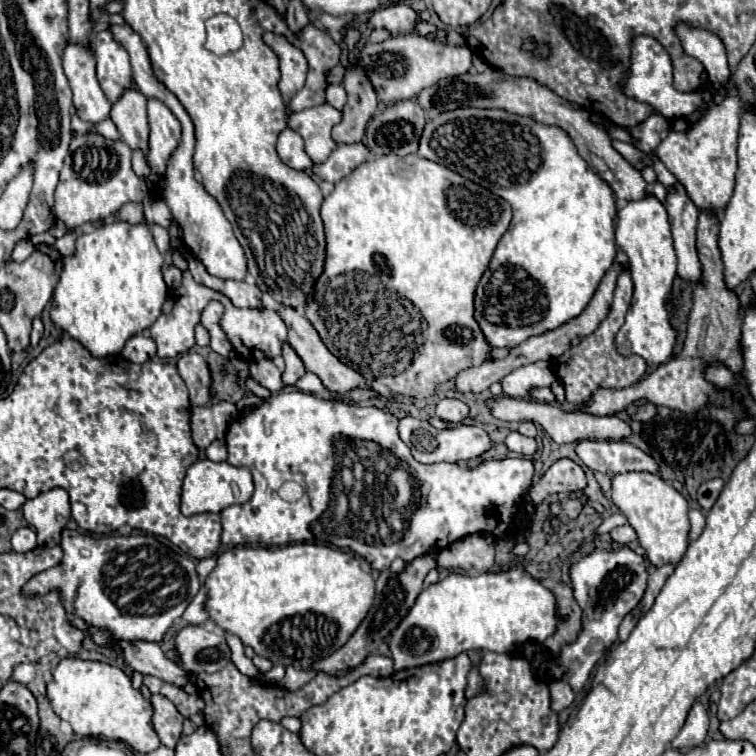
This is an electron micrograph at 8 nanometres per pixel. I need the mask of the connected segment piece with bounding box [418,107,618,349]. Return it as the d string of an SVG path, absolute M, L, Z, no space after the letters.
M462 107L462 109L440 113L438 117L430 119L426 123L426 129L424 129L422 139L420 139L418 155L448 167L448 169L464 175L466 179L470 179L474 183L480 183L482 187L488 187L492 193L498 193L502 199L506 199L512 205L514 215L512 215L510 229L504 233L502 241L498 243L498 247L494 251L494 257L490 261L490 267L482 275L482 279L478 283L478 289L476 289L476 317L478 317L478 323L482 325L482 331L486 333L486 339L490 341L492 347L512 349L512 347L520 345L522 341L526 341L528 337L542 335L546 331L558 329L560 325L568 323L570 319L574 319L576 315L580 315L584 311L584 307L590 303L600 279L604 277L604 273L610 269L610 265L616 259L616 239L614 239L616 227L614 225L616 225L618 207L616 207L616 197L614 197L614 191L610 189L610 185L606 185L606 181L602 181L598 177L598 173L594 173L594 169L590 169L590 165L580 157L576 145L572 143L570 135L564 129L560 129L556 125L544 125L544 123L538 123L532 117L514 115L514 113L508 113L504 109L470 109L470 107Z

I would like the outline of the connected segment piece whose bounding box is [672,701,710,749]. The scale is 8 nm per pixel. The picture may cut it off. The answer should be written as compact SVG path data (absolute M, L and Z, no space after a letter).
M694 703L690 713L688 713L688 719L682 727L682 731L674 737L672 741L672 747L674 749L690 749L690 747L698 747L704 743L706 739L706 733L708 733L708 711L702 703Z

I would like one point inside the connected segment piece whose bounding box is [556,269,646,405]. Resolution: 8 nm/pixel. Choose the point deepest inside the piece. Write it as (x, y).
(594, 363)

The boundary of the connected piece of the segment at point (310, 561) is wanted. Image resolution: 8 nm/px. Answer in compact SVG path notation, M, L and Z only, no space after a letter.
M296 543L296 545L286 545L286 547L234 547L234 549L228 549L224 551L220 557L218 557L218 565L216 569L208 575L206 579L206 589L208 589L208 615L210 619L214 619L222 629L238 635L242 639L244 645L250 645L254 649L254 653L270 659L274 665L284 665L284 667L296 667L298 665L302 669L310 667L312 663L328 657L330 653L338 651L350 637L352 633L360 627L360 623L364 621L366 613L370 611L372 603L374 603L374 597L376 597L376 581L372 579L370 573L362 571L360 567L360 557L356 555L350 555L346 551L340 551L340 549L330 549L326 545L316 545L316 543Z

